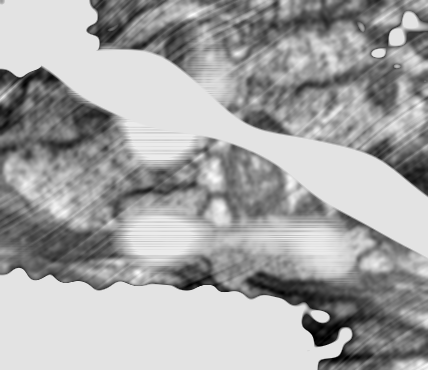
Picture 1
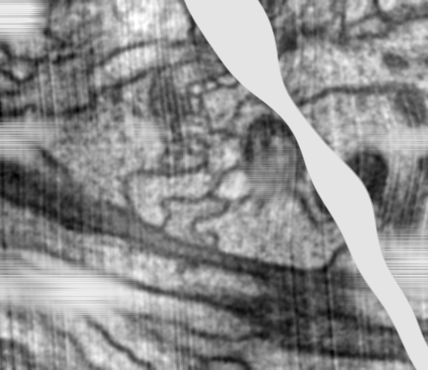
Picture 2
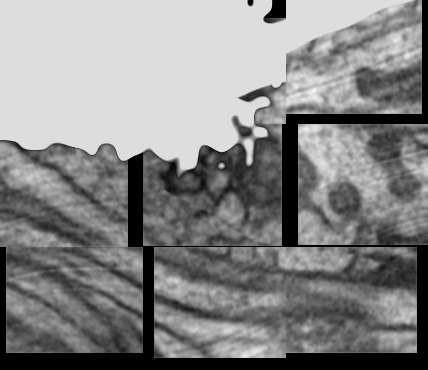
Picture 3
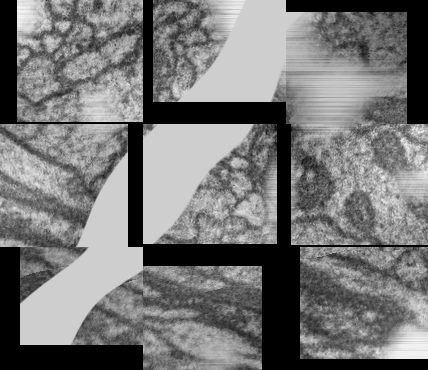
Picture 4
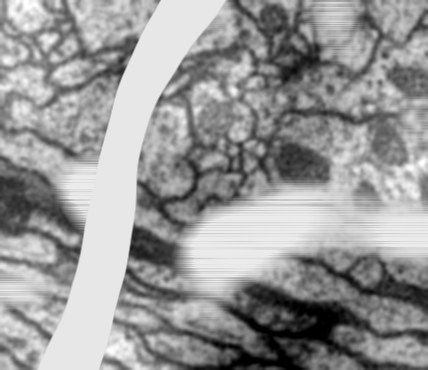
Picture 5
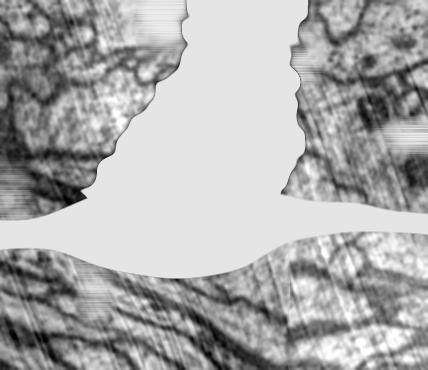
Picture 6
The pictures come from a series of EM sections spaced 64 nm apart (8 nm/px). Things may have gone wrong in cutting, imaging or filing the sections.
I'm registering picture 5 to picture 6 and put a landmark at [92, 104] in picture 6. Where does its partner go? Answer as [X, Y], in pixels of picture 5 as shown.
[79, 108]

